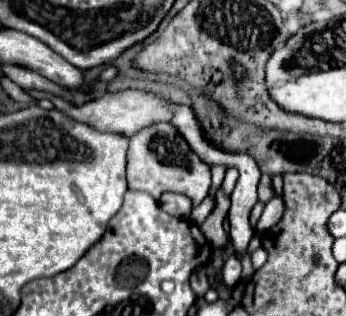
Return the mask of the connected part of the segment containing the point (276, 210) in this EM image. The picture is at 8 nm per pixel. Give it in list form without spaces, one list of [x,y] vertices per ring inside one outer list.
[[[273,197],[265,209],[263,209],[263,215],[257,223],[257,231],[267,231],[271,229],[273,225],[277,225],[277,221],[283,217],[283,201],[279,197]]]

